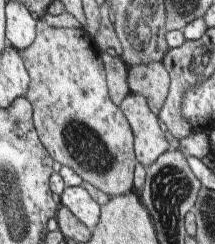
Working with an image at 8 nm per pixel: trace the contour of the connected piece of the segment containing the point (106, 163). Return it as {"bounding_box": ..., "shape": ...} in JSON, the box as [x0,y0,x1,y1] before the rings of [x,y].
{"bounding_box":[19,18,136,198],"shape":[[[41,18],[36,42],[19,53],[27,65],[28,75],[32,76],[32,86],[25,97],[32,103],[32,119],[36,132],[49,155],[61,166],[73,169],[83,181],[95,186],[110,198],[131,192],[136,155],[133,153],[134,133],[131,133],[132,127],[129,127],[128,119],[125,119],[119,105],[113,104],[112,97],[109,96],[103,54],[96,48],[93,37],[83,27],[56,29]]]}

